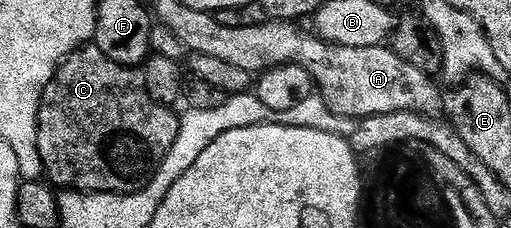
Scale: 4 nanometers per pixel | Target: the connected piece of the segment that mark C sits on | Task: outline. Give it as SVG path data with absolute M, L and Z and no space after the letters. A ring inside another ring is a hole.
M95 46L79 48L77 52L73 52L60 65L60 69L56 72L56 77L46 86L44 101L40 104L40 113L38 114L38 152L44 163L44 176L60 190L109 192L115 196L130 196L133 192L140 192L145 185L146 175L144 176L144 172L149 171L148 173L151 173L153 170L159 168L161 162L166 158L166 154L170 154L170 150L176 145L182 120L179 115L175 116L174 113L176 112L171 107L165 107L163 104L159 104L147 92L147 86L144 84L143 71L106 58L106 54L102 54L102 50Z

